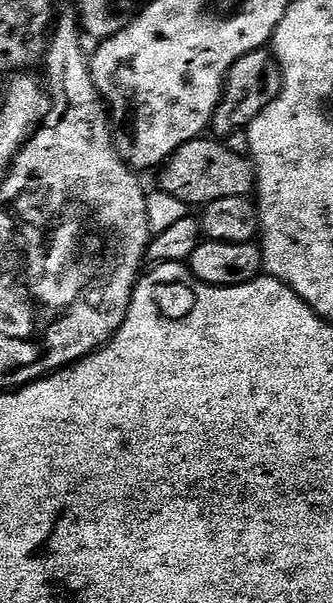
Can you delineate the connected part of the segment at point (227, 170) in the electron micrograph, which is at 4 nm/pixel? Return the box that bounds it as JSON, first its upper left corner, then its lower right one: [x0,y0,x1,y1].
[159,137,255,209]

